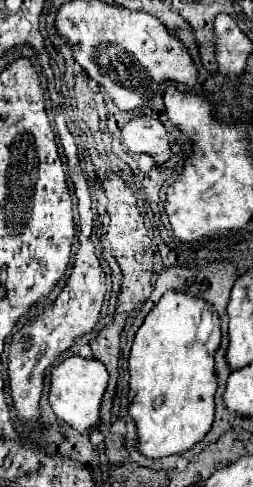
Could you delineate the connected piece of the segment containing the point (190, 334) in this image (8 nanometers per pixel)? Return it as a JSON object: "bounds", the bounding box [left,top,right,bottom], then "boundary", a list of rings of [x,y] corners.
{"bounds":[129,290,221,460],"boundary":[[[167,290],[135,332],[129,354],[129,392],[133,392],[129,414],[137,422],[139,450],[149,458],[157,460],[193,448],[213,424],[215,352],[221,344],[221,322],[215,324],[205,342],[199,342],[197,326],[203,308],[207,308],[205,300],[181,294],[181,290]]]}

